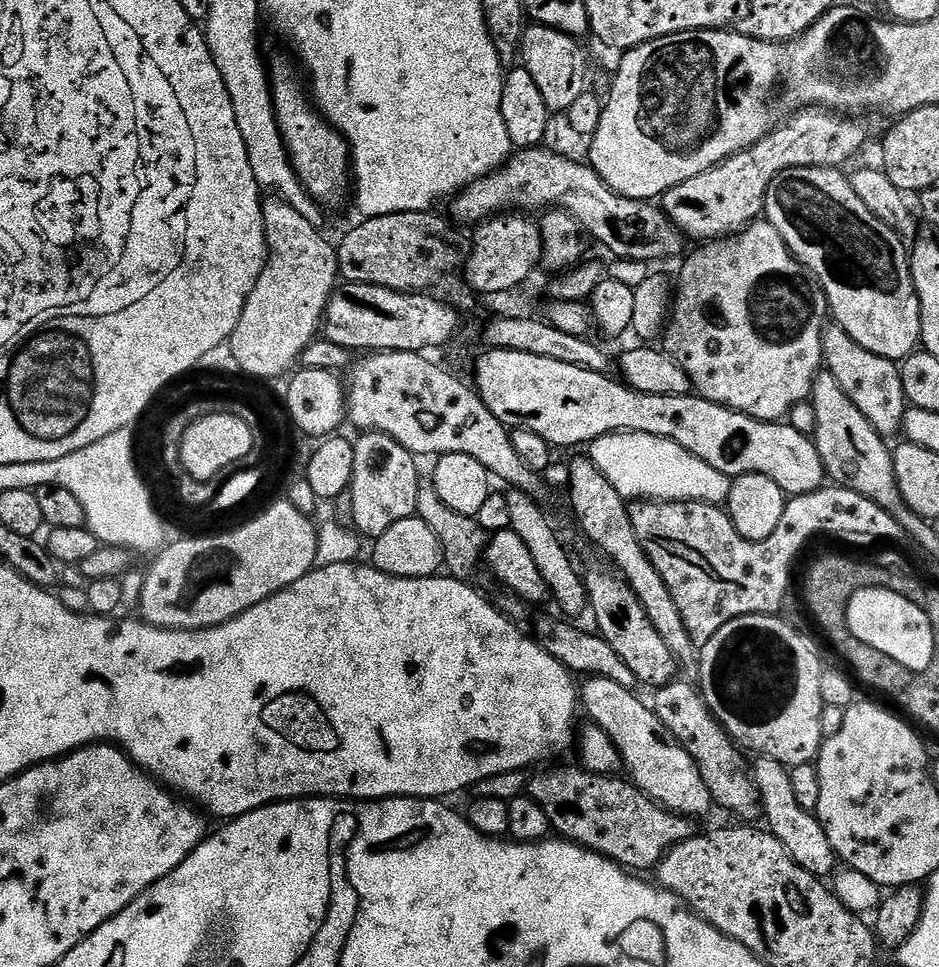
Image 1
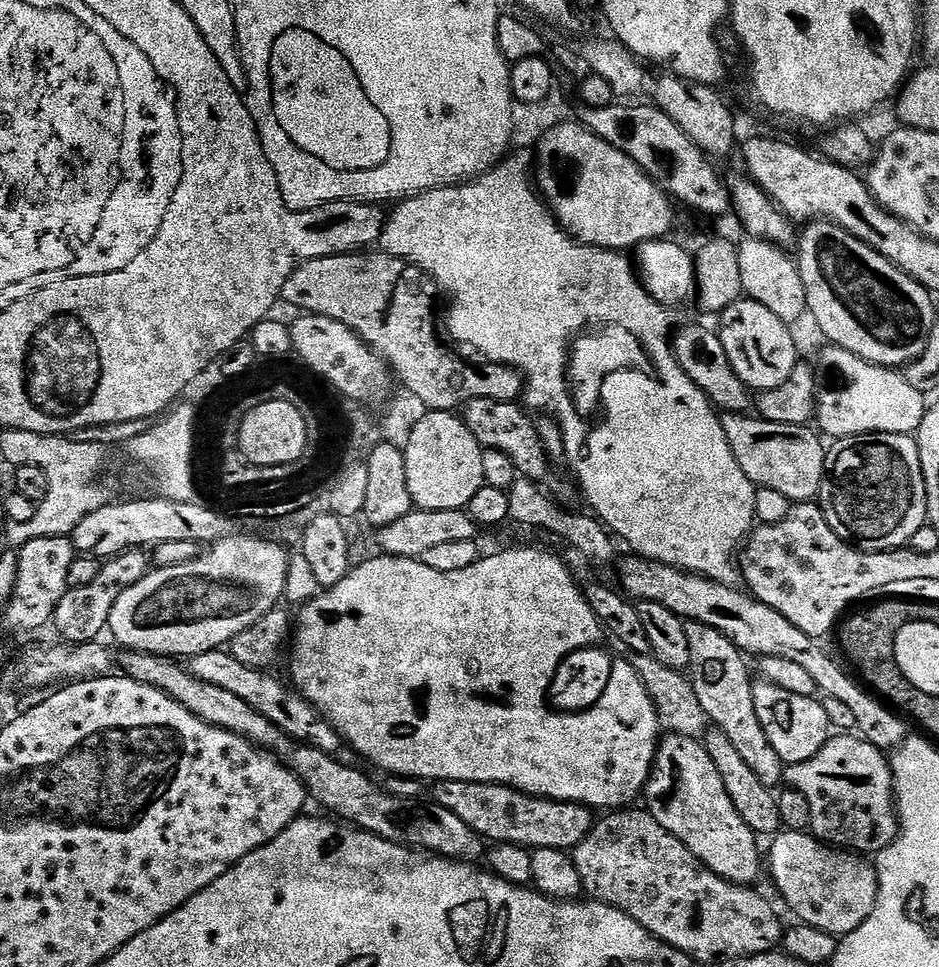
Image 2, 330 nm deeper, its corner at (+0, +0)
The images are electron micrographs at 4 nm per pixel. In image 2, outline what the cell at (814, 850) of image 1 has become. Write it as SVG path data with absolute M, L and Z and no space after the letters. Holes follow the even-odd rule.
M693 620L684 625L686 638L690 642L690 662L686 672L694 686L694 694L698 694L698 702L702 702L702 710L709 721L738 750L746 766L754 770L758 782L770 789L777 787L784 779L785 762L778 758L778 750L770 746L770 738L766 738L766 730L762 730L762 722L758 722L758 710L754 710L754 694L752 685L754 677L748 673L749 661L745 653L730 642L712 626L702 626Z

